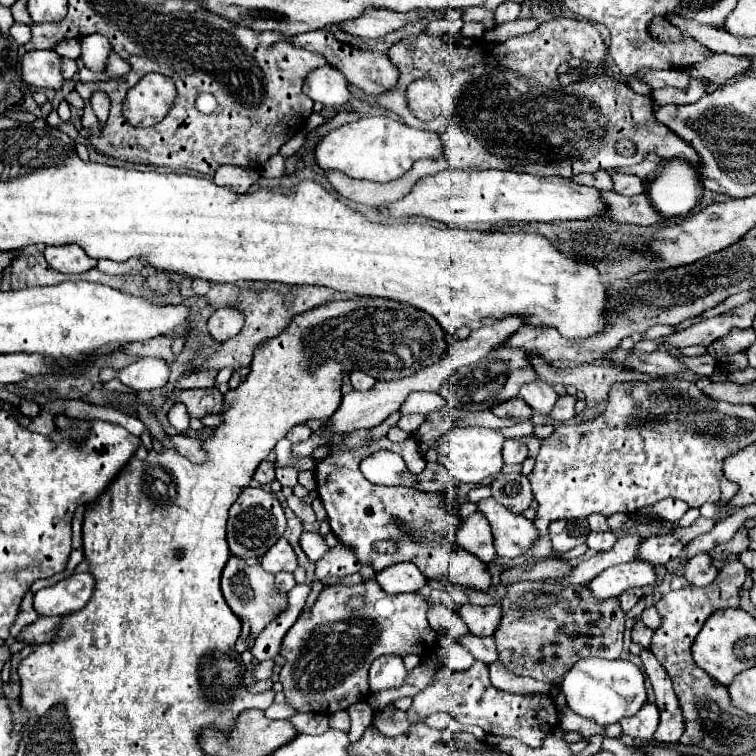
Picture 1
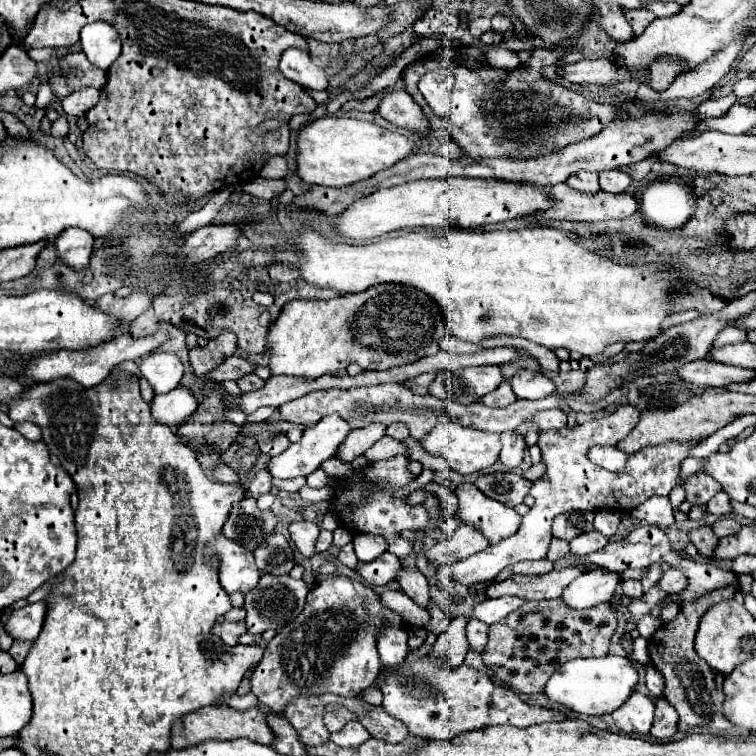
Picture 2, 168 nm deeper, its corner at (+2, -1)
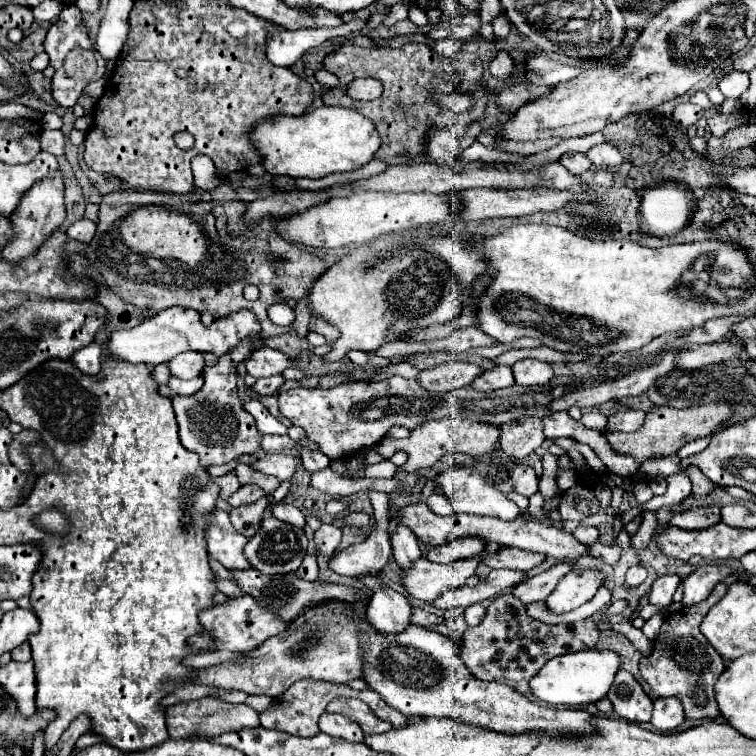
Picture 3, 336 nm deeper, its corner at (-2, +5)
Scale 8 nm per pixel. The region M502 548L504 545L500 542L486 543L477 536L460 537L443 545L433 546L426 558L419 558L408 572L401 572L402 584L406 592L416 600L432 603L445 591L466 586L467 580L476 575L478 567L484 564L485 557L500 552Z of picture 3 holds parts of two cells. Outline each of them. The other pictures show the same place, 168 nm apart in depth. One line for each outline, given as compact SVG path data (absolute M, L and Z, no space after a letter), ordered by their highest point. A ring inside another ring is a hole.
M460 537L443 545L433 546L426 558L434 563L453 563L458 559L478 554L485 548L485 544L485 540L481 537Z
M491 541L478 554L453 563L434 563L419 558L408 572L401 572L404 589L416 600L432 603L449 589L466 586L467 580L476 575L486 556L492 556L504 548L500 542Z

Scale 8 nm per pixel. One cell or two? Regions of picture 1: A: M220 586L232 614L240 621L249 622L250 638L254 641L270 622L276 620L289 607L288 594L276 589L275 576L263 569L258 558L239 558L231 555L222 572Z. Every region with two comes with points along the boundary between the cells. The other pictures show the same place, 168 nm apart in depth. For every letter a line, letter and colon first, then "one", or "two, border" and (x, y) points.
A: one

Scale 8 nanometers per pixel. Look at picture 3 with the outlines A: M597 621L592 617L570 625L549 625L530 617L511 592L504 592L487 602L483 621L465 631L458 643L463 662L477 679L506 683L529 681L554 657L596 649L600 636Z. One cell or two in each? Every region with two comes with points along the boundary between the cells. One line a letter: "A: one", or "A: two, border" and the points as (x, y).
A: one

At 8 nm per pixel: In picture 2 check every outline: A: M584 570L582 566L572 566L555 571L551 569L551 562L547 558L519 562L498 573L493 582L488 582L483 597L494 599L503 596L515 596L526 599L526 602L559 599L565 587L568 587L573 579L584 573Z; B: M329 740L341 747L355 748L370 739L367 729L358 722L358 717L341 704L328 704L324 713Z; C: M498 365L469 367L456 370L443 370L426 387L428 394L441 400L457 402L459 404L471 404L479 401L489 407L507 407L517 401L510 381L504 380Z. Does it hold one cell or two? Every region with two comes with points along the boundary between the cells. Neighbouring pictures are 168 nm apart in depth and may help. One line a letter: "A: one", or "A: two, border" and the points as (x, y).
A: two, border (551, 569), (542, 574), (510, 573), (501, 580), (495, 580)
B: two, border (357, 721), (351, 720), (338, 730), (329, 733)
C: two, border (504, 380), (495, 389), (483, 394), (479, 400)

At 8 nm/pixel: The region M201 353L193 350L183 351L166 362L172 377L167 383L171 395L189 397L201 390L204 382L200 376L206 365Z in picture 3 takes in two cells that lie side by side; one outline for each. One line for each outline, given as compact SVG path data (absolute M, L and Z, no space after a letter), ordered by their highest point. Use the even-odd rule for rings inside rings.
M189 350L183 351L170 358L170 361L167 361L166 364L167 367L169 367L171 377L187 380L201 376L201 372L206 365L201 353L202 352Z
M200 376L187 380L172 378L167 383L167 387L169 387L171 390L171 395L181 397L189 397L195 395L197 391L201 390L203 385L203 379Z

